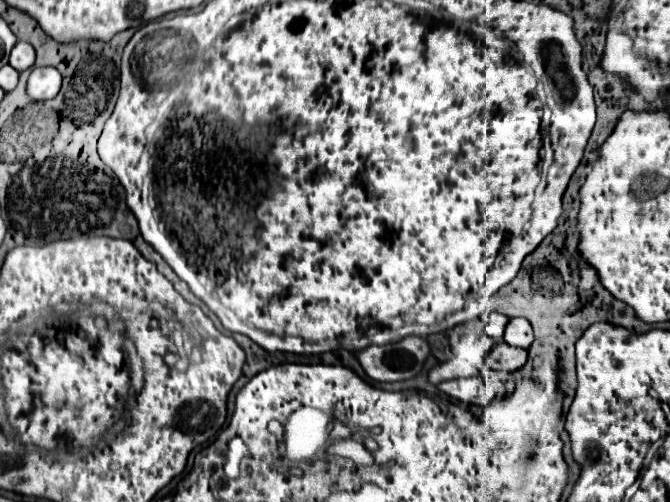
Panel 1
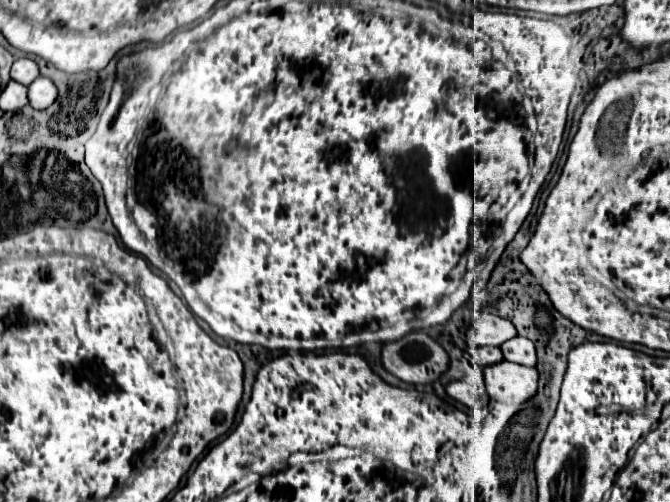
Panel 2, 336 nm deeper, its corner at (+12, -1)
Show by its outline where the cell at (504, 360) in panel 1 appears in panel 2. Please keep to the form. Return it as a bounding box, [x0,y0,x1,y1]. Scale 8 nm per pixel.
[484,362,538,404]

